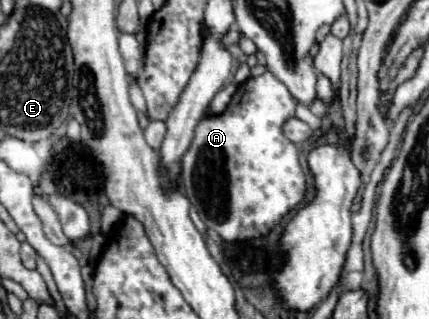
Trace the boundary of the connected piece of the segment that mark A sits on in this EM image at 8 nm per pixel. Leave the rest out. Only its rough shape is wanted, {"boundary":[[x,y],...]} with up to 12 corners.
{"boundary":[[270,71],[204,117],[182,191],[226,243],[304,201]]}

